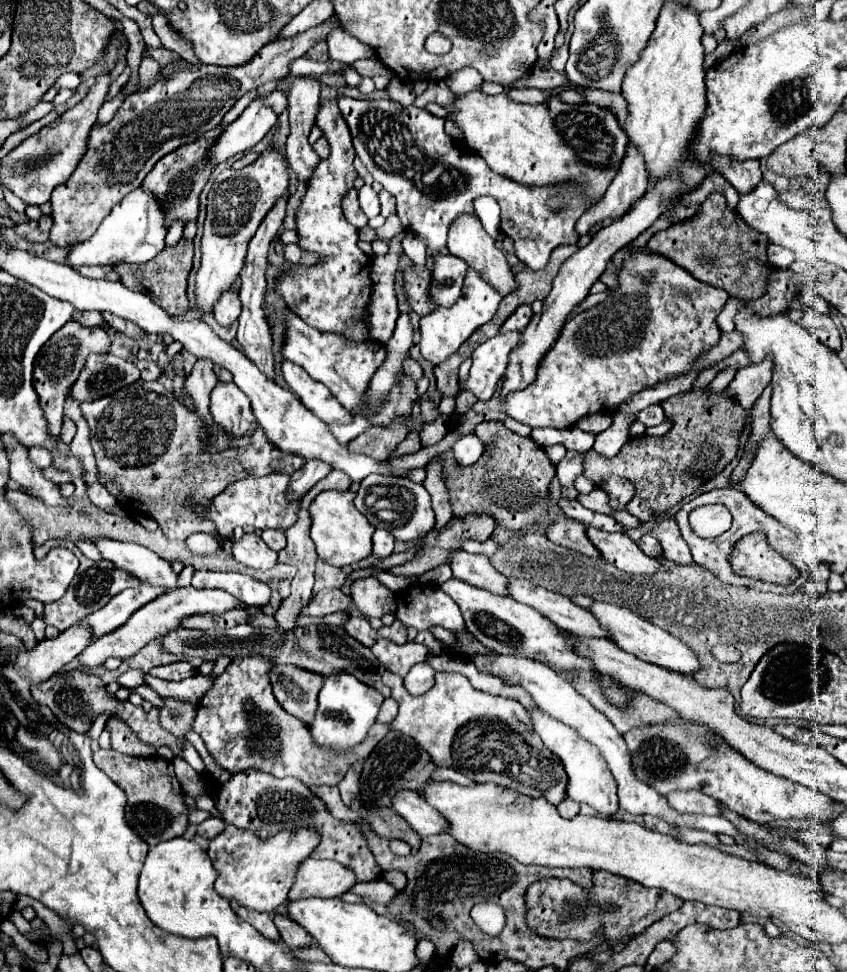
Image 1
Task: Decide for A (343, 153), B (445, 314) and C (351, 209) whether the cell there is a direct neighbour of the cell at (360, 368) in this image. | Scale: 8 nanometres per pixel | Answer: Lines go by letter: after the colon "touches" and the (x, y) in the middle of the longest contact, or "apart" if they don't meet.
A: touches (326, 331)
B: apart
C: apart

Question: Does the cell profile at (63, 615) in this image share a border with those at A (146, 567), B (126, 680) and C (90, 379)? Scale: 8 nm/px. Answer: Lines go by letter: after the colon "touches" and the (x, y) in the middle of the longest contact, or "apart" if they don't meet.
A: touches (121, 568)
B: apart
C: apart

